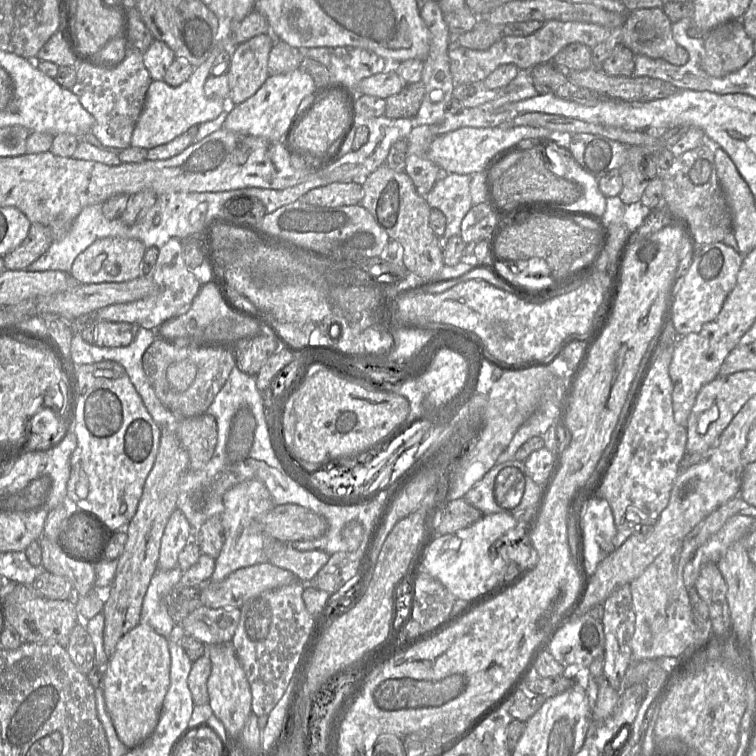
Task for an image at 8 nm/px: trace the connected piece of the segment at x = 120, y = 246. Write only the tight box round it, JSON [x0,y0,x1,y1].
[69,238,146,284]

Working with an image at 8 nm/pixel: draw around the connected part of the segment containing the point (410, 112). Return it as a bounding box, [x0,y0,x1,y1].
[385,78,425,118]

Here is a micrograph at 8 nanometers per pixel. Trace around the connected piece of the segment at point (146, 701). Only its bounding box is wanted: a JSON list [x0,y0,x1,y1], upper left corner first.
[103,624,170,750]

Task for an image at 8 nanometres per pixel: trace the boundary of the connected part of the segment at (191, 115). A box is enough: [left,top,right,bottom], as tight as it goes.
[131,45,225,149]

